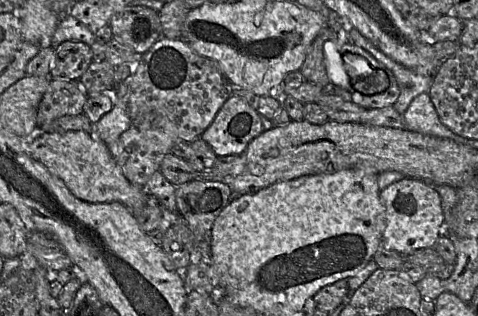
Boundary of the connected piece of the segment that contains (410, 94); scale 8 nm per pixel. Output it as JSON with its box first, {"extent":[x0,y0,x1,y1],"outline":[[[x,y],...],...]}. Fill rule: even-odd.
{"extent":[349,27,433,115],"outline":[[[349,27],[349,30],[349,38],[351,43],[360,46],[369,52],[378,61],[388,67],[393,73],[399,86],[400,93],[396,102],[392,106],[403,115],[416,96],[429,91],[433,74],[428,72],[418,72],[403,66],[384,54],[357,29]]]}

